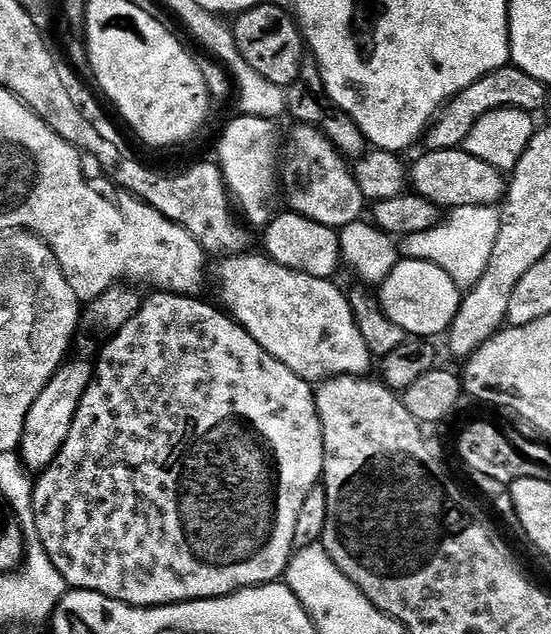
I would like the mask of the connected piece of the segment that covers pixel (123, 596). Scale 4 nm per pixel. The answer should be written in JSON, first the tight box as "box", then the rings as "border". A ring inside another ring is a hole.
{"box":[32,290,324,607],"border":[[[157,290],[152,294],[156,295],[149,294],[145,298],[142,309],[138,309],[138,313],[134,313],[134,317],[127,325],[122,325],[122,329],[114,332],[109,338],[112,340],[101,349],[100,356],[94,359],[92,380],[78,405],[78,413],[74,417],[70,437],[66,437],[58,457],[35,480],[32,492],[34,493],[34,517],[36,518],[38,537],[46,549],[50,561],[54,561],[54,569],[58,569],[58,573],[62,573],[69,588],[102,593],[119,603],[129,603],[131,607],[167,607],[174,603],[186,603],[194,599],[221,599],[223,595],[233,595],[234,592],[243,591],[246,587],[275,583],[287,572],[288,563],[294,554],[294,528],[298,522],[298,513],[302,510],[302,501],[306,501],[310,489],[317,487],[324,474],[324,438],[322,437],[320,419],[316,415],[316,393],[313,384],[298,377],[298,373],[286,369],[286,365],[282,365],[282,361],[270,357],[270,353],[266,353],[266,349],[262,349],[262,345],[258,345],[258,341],[254,341],[254,337],[250,337],[250,333],[246,333],[246,329],[242,329],[242,325],[221,310],[215,302],[212,302],[213,304],[203,303],[202,300],[196,299],[200,297],[176,295],[173,291]]]}

